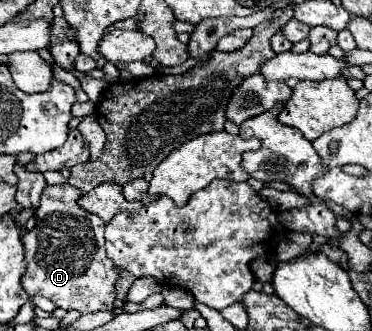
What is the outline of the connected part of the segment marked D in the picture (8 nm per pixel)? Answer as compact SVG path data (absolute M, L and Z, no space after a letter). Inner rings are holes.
M69 183L47 185L41 193L39 207L35 211L37 223L21 237L27 259L21 285L31 297L41 295L65 311L77 309L83 315L113 311L113 285L119 277L119 269L109 263L105 255L105 223L99 217L85 213L85 209L77 205L79 197L81 191Z

